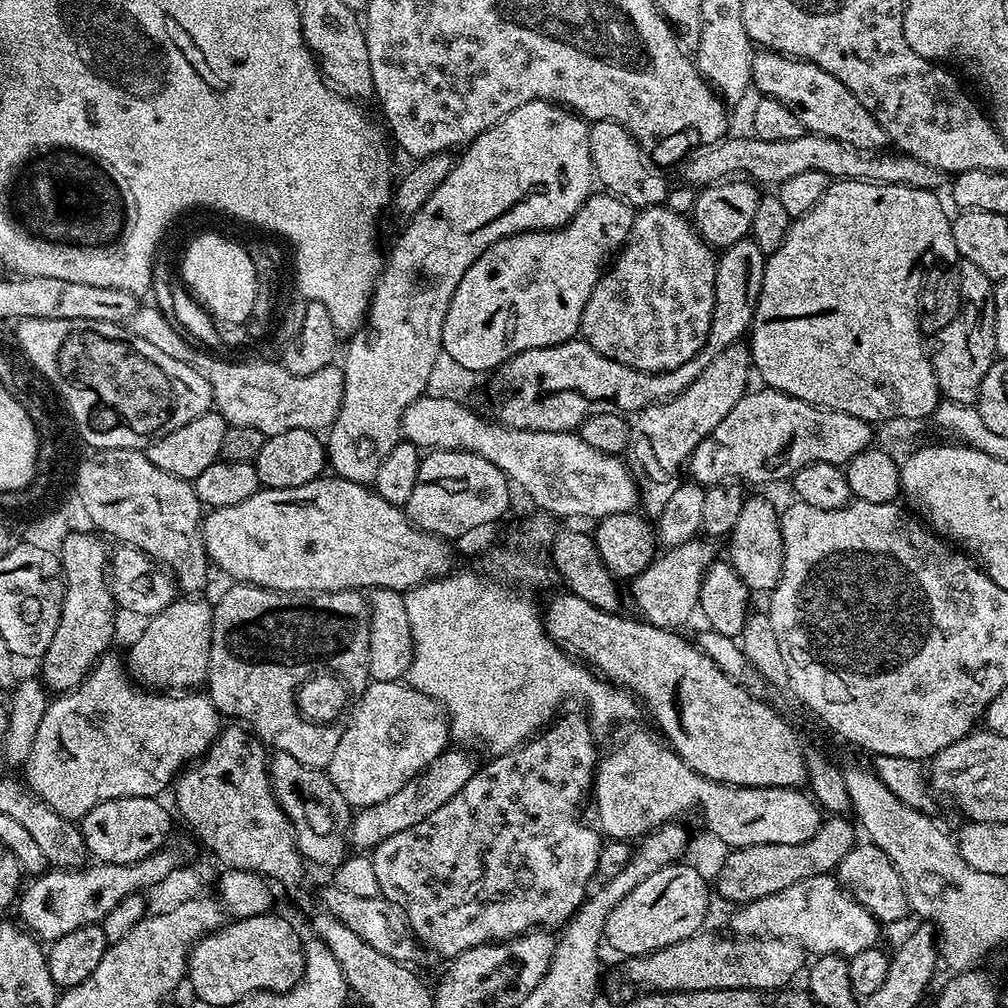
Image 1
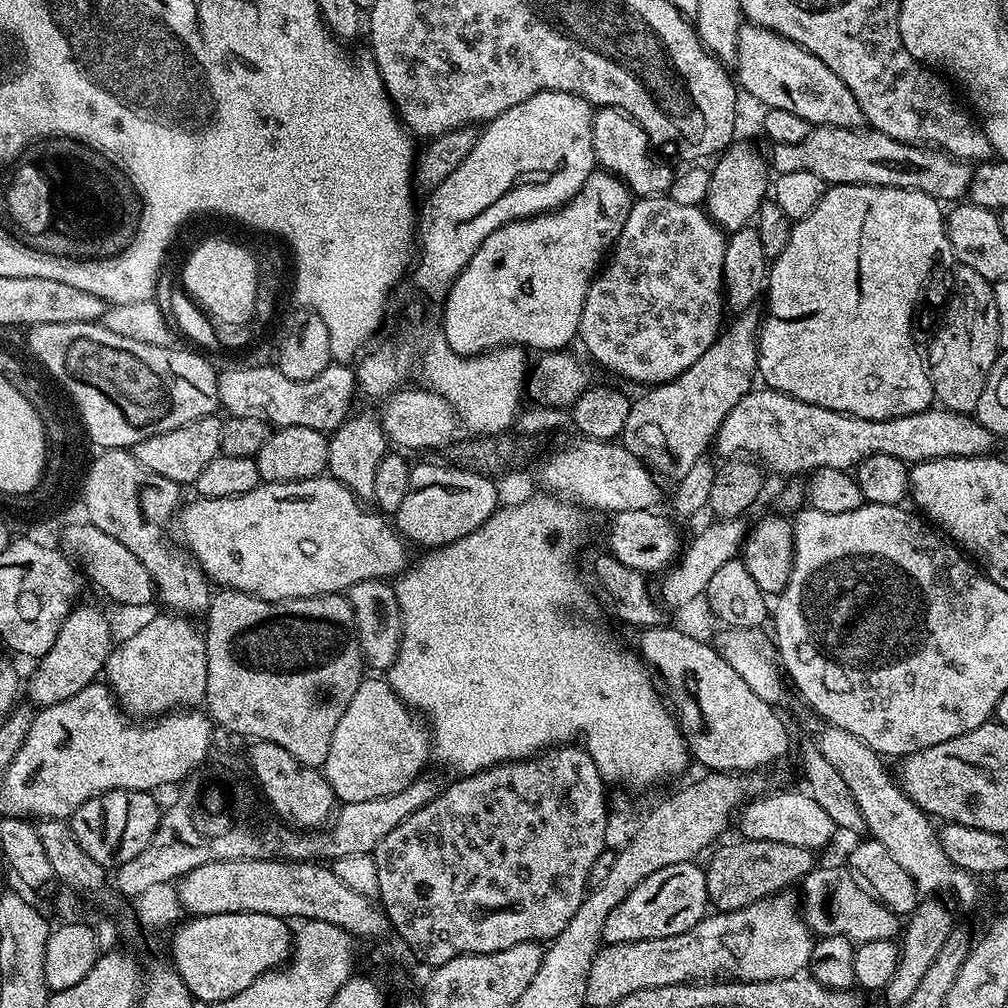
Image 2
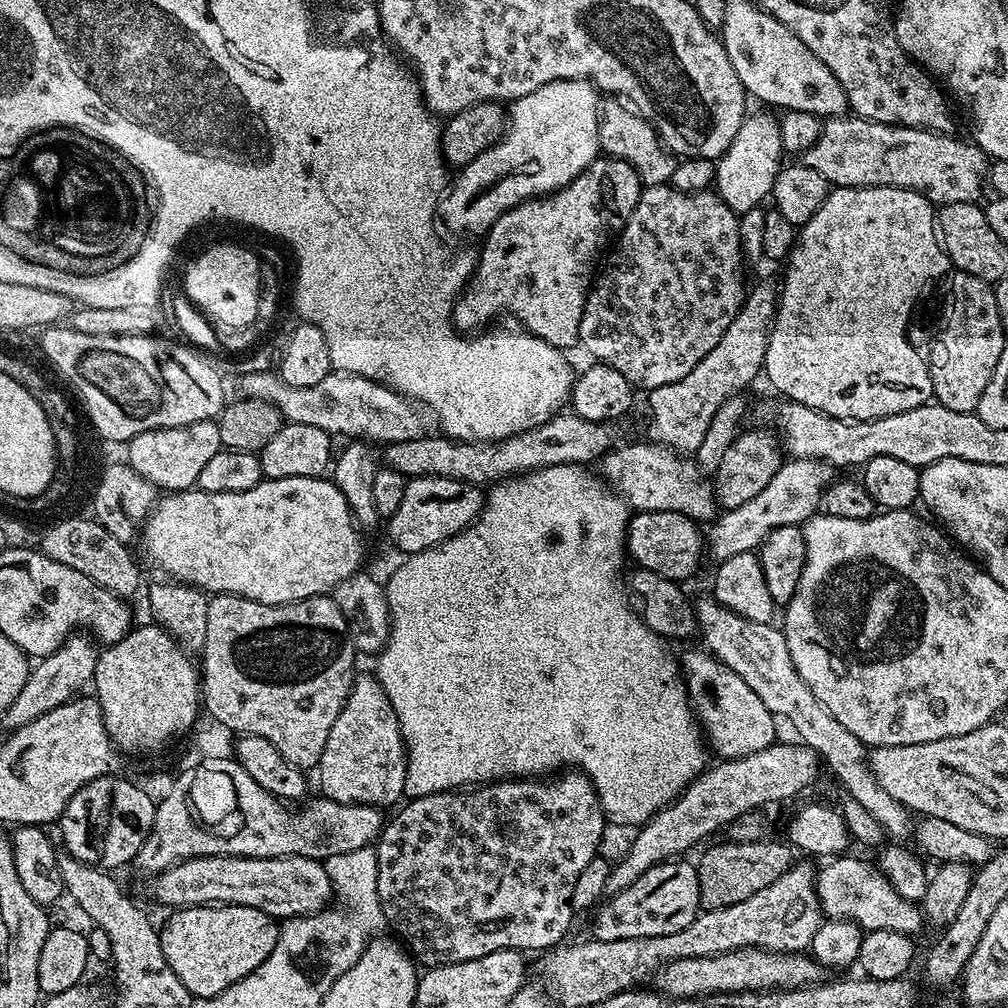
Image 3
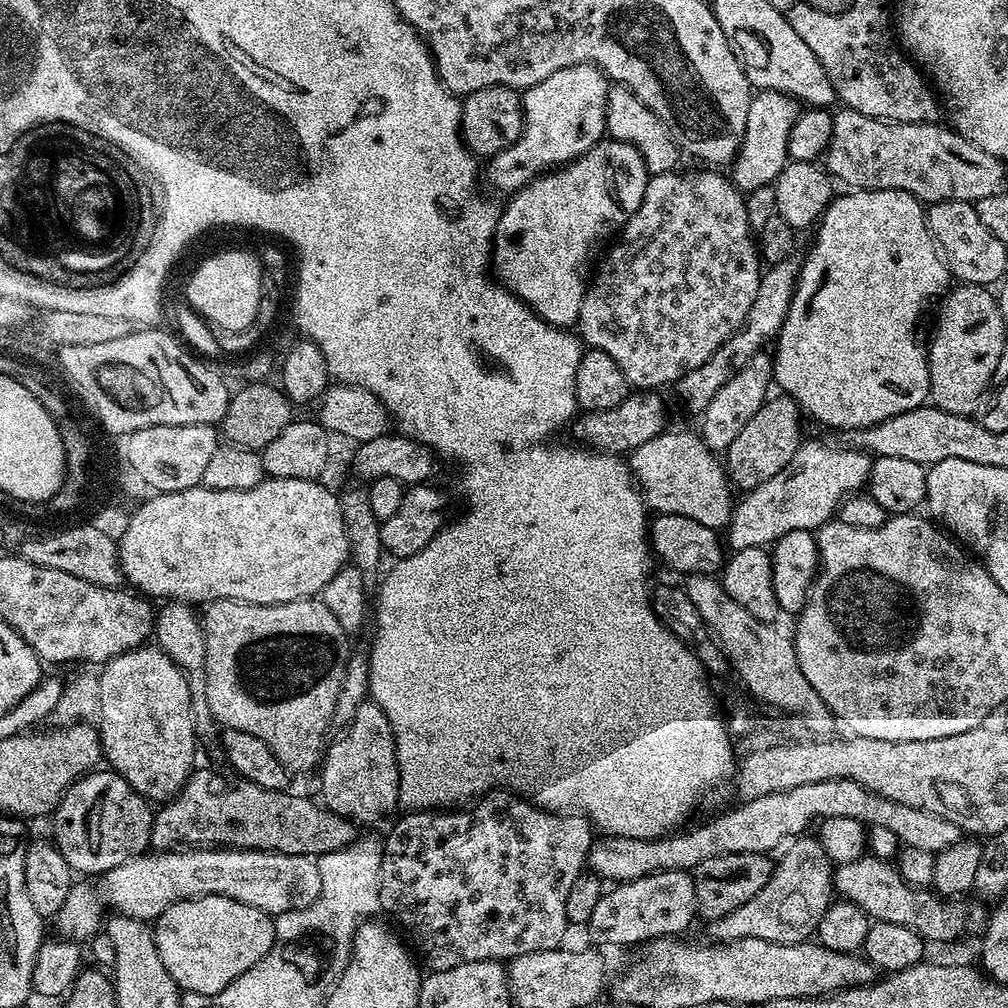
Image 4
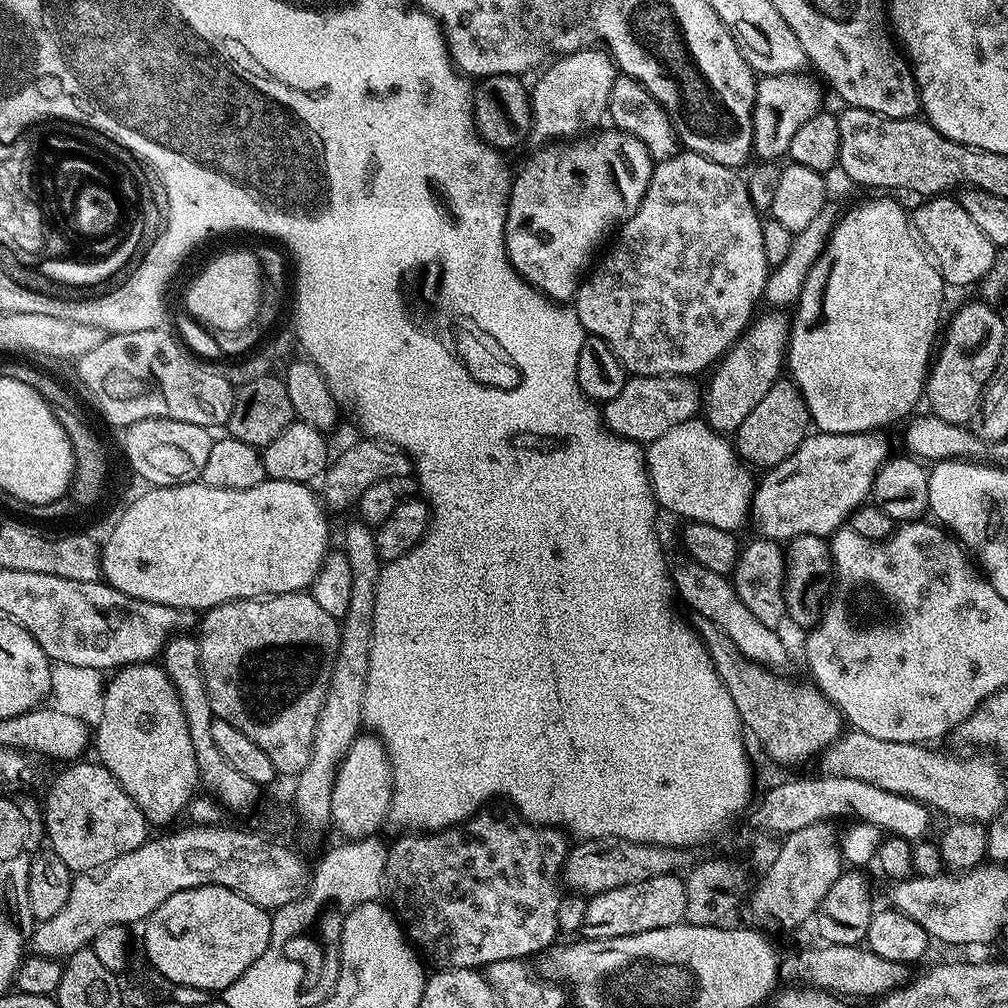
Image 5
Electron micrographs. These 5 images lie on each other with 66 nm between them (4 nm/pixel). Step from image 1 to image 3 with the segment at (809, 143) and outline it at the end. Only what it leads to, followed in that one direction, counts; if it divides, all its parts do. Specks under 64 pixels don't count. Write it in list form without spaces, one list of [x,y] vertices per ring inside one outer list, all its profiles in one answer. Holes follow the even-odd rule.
[[[855,114],[830,116],[823,121],[818,142],[808,152],[803,153],[802,162],[806,166],[818,170],[818,174],[826,177],[829,185],[832,186],[842,188],[905,188],[906,190],[914,190],[918,194],[922,194],[928,199],[929,204],[933,206],[957,204],[958,202],[971,204],[981,199],[979,196],[983,194],[984,188],[986,192],[986,177],[990,172],[990,160],[989,157],[985,156],[980,147],[977,147],[975,143],[969,142],[967,139],[965,140],[955,140],[952,134],[930,132],[926,128],[902,128],[894,124],[879,124],[876,120],[865,120],[863,116],[857,116]]]

